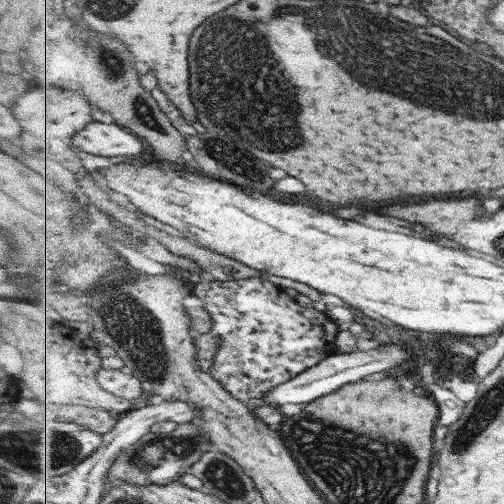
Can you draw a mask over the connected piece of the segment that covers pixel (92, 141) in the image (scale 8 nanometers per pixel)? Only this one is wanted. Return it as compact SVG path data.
M93 121L75 134L75 148L95 156L136 157L145 150L145 142L131 130L117 124Z

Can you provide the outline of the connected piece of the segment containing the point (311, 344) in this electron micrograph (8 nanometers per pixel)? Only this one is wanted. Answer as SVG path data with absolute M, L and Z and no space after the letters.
M261 277L200 282L195 284L193 292L203 307L211 312L212 332L221 338L221 347L215 355L215 363L209 374L241 403L259 402L275 386L292 380L336 353L335 342L340 332L336 320L314 306L303 307L299 300L287 296L284 288Z

